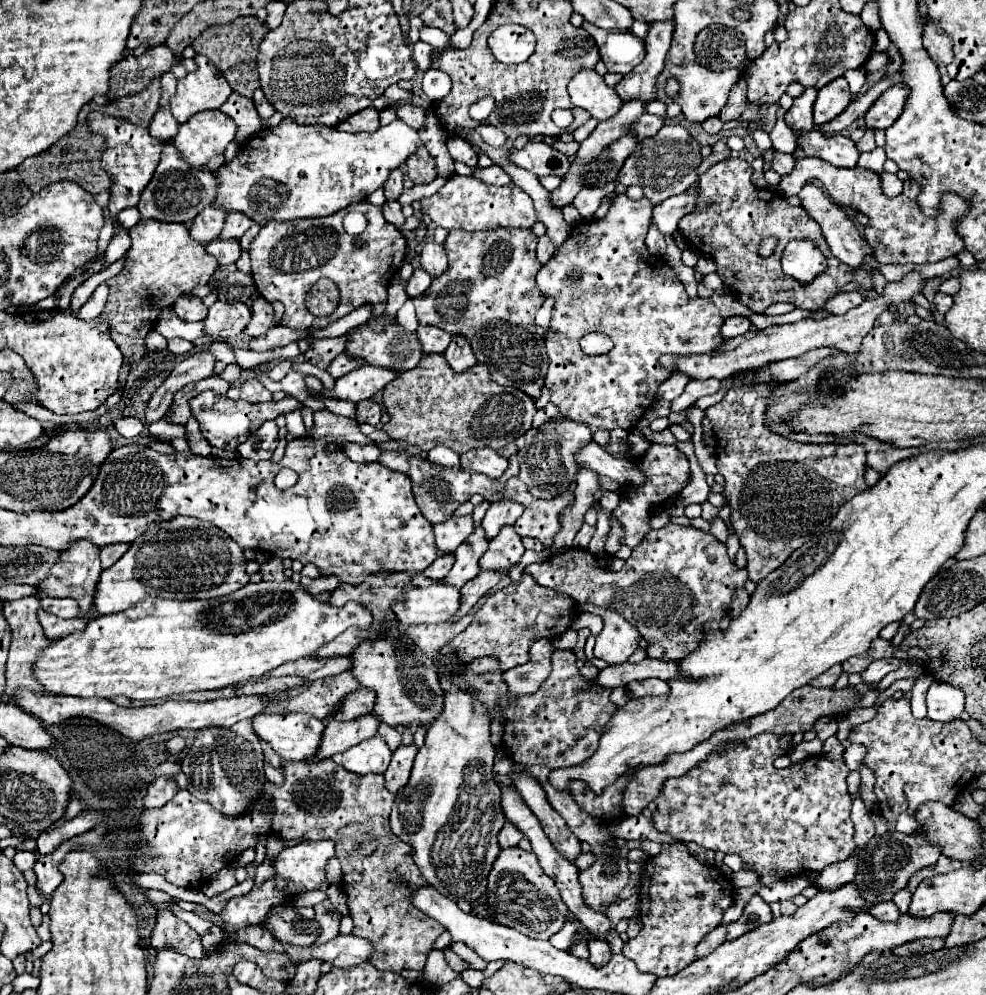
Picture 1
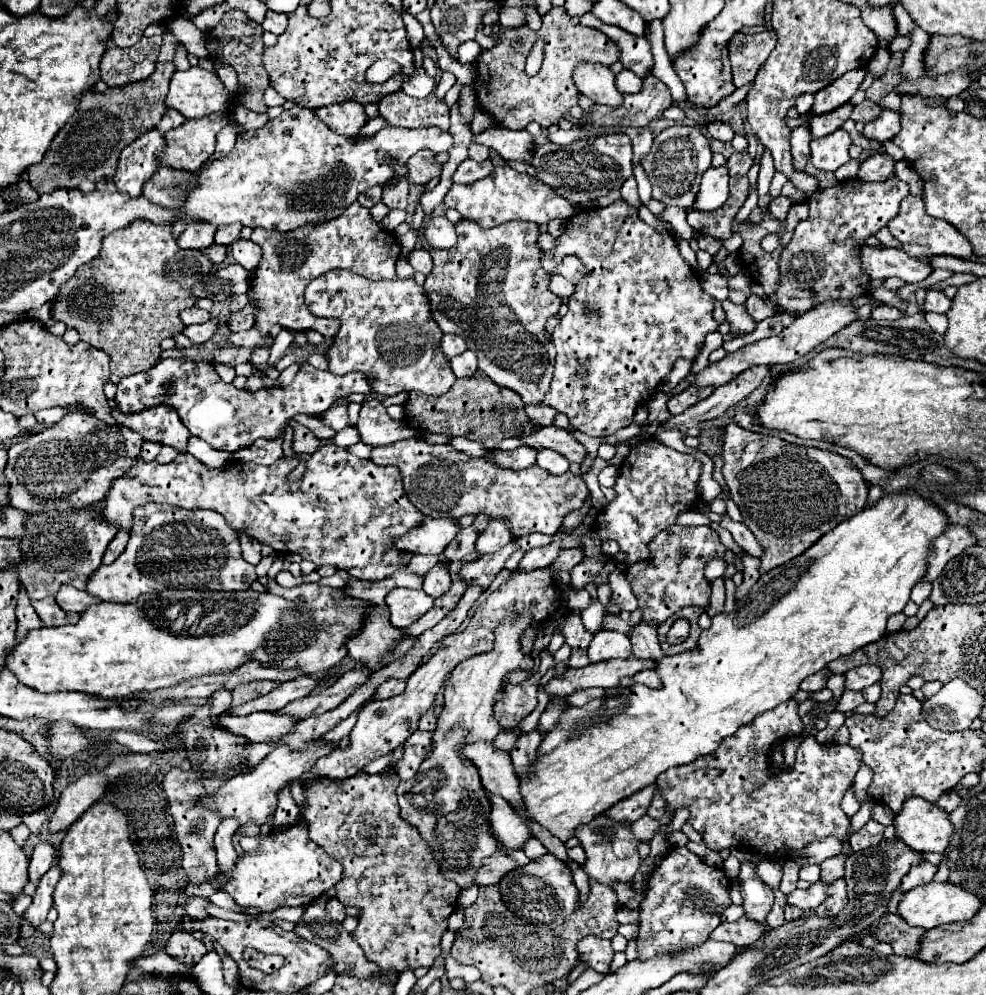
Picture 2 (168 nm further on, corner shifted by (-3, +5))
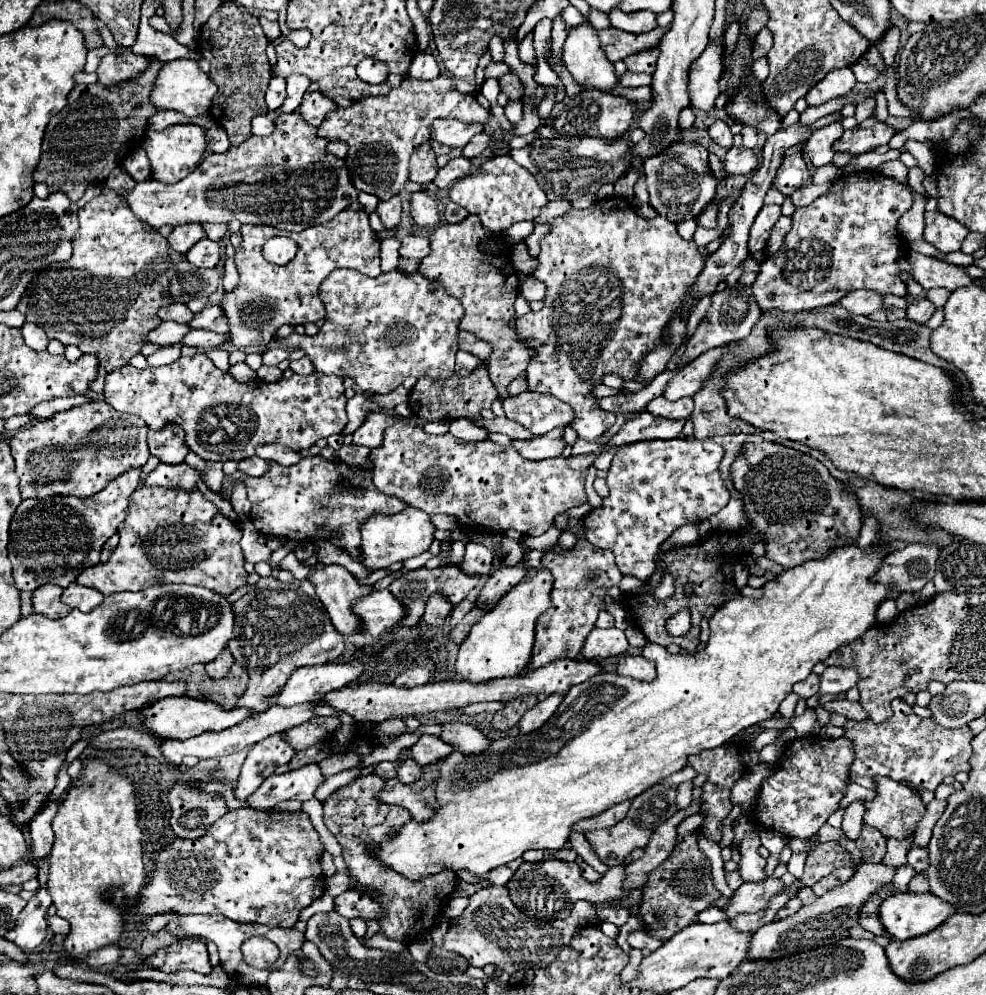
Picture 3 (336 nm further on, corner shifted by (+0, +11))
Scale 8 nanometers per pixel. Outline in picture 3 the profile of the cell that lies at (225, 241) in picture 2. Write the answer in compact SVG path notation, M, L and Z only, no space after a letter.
M203 224L203 228L205 228L207 238L211 238L211 240L221 240L229 230L227 224Z

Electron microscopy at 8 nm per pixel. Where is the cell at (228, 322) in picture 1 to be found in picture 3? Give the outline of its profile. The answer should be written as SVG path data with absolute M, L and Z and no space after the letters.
M161 322L151 334L149 334L149 342L153 344L163 344L163 346L169 346L169 344L179 344L185 334L189 332L191 328L187 324L177 324L177 322Z

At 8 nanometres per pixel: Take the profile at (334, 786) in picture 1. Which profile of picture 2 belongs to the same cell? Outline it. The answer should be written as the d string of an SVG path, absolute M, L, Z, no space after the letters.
M392 768L380 774L360 772L342 782L314 780L304 786L308 806L304 808L302 818L308 822L310 838L344 868L342 880L336 884L336 898L344 906L358 906L362 910L352 938L360 944L368 960L374 960L382 968L402 972L406 968L430 968L440 956L440 938L446 932L448 916L456 910L460 888L454 880L440 876L440 866L432 848L424 842L418 828L400 816L396 800L398 784L400 778Z

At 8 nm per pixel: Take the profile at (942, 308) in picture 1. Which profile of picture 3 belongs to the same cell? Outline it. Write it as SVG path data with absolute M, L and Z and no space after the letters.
M923 296L923 298L915 298L915 300L909 304L909 308L907 308L907 318L915 320L915 322L919 322L919 324L925 324L925 322L933 316L935 310L937 310L935 304L933 304L931 300L927 300L925 296Z

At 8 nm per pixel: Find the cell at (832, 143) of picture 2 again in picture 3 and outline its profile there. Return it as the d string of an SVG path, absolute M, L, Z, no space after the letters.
M833 122L833 124L823 126L811 134L811 138L803 146L803 152L809 156L813 166L819 168L833 160L833 156L835 156L833 144L835 144L835 140L841 138L841 134L843 134L841 122Z

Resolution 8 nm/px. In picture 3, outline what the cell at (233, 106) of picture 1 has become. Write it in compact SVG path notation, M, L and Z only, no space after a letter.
M255 116L253 118L253 134L267 136L273 132L273 120L267 116Z

